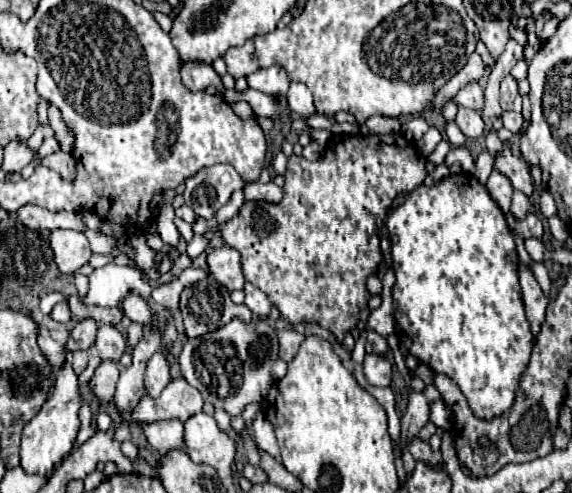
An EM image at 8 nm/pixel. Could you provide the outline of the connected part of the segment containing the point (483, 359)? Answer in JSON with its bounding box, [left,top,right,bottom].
[385,173,533,421]

